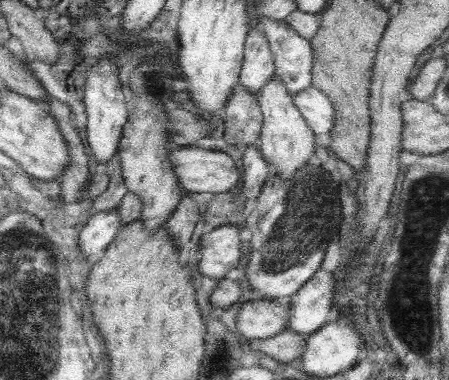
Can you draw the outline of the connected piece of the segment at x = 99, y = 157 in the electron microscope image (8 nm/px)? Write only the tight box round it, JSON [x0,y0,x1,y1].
[82,58,128,170]

